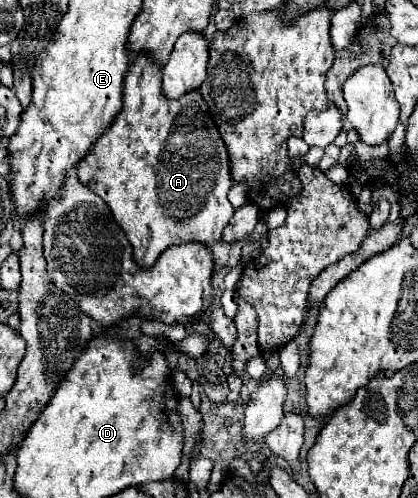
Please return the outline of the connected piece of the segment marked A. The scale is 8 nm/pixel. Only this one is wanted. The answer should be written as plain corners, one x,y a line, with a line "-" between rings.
137,53
135,59
131,61
129,65
129,71
127,71
127,77
125,77
125,89
123,89
123,109
121,113
113,119
113,125
109,125
109,129
97,137
97,141
93,143
93,149
89,149
89,153
77,163
77,175
79,175
79,181
83,185
87,185
91,191
95,191
113,211
113,217
115,221
121,225
121,229
125,231
127,239
131,241
133,245
133,257
139,265
143,267
151,267
157,257
171,245
179,245
179,243
189,243
189,241
199,241
199,243
205,243
205,245
213,245
217,241
221,241
223,237
223,229
225,225
229,223
229,219
233,217
235,209
233,205
227,201
227,191
229,187
233,185
233,179
231,179
231,165
229,165
229,153
225,151
225,143
223,143
223,137
209,113
209,107
205,105
199,89
195,91
189,91
185,95
181,95
179,99
169,99
163,95
163,89
161,89
161,65
147,53

